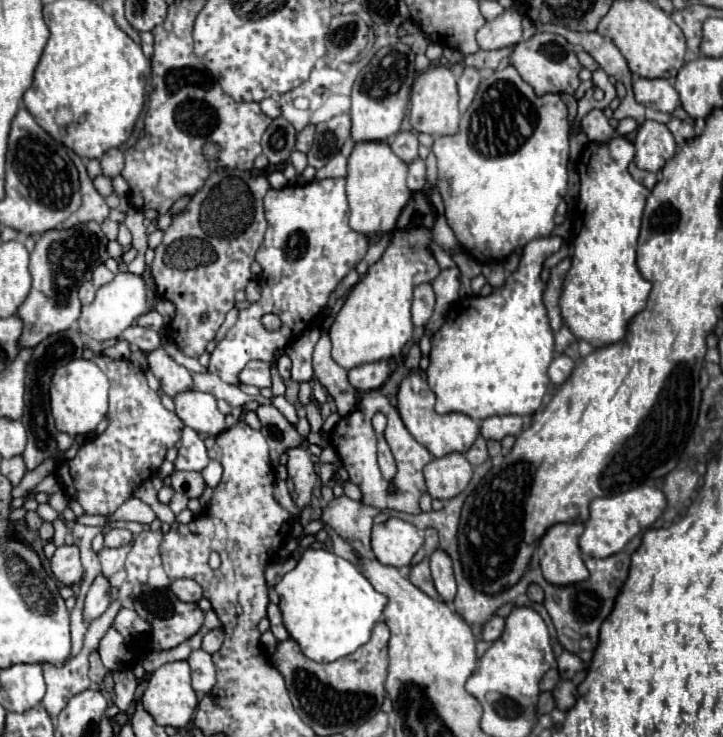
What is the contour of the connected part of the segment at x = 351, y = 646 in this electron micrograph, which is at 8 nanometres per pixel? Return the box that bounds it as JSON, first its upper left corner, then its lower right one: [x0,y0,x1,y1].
[276,549,388,663]

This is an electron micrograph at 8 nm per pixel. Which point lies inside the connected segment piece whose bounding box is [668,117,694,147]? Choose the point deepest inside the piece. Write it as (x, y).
(682, 131)

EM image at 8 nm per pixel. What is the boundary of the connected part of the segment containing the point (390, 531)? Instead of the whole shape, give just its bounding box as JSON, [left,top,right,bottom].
[372,517,424,567]

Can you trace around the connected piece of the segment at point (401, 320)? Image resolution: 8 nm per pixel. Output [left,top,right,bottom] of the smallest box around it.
[332,181,440,369]

